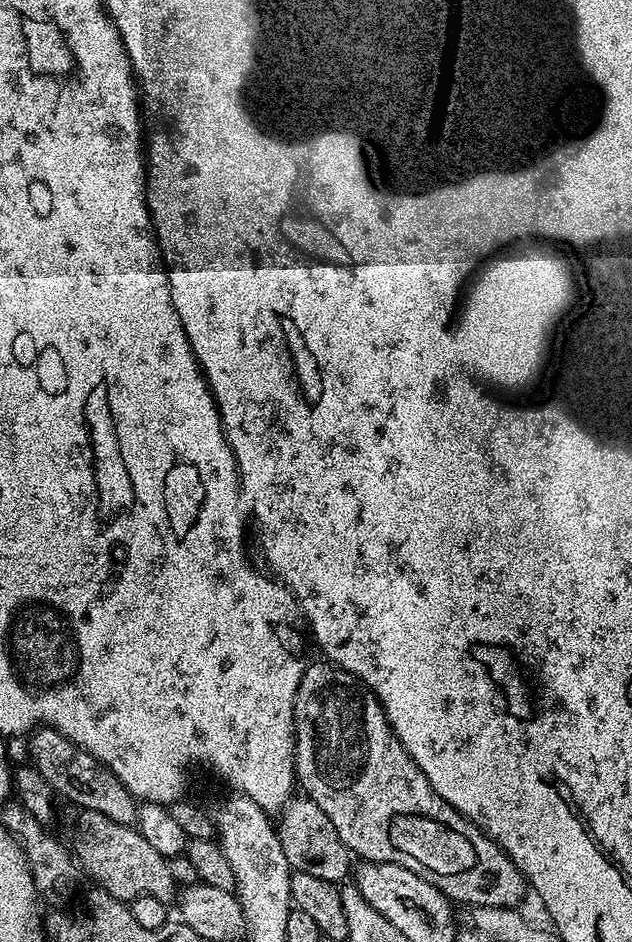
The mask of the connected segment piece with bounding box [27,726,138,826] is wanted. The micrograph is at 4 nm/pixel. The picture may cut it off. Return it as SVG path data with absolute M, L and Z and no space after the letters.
M41 726L27 737L27 741L31 767L36 768L61 797L64 795L70 803L77 804L77 809L97 812L119 824L135 825L138 801L106 765L99 764L89 752L53 728Z

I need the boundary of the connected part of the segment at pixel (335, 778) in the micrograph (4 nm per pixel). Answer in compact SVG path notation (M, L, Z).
M309 663L305 667L302 682L296 691L296 701L294 702L296 778L299 787L304 787L303 795L307 799L318 802L318 806L322 806L326 818L330 818L330 822L334 822L334 830L338 830L338 838L342 838L342 842L346 842L346 846L351 848L361 861L406 866L406 870L414 870L414 874L425 876L428 881L434 886L438 886L438 890L446 893L448 899L457 905L468 904L467 906L478 908L516 908L520 906L524 900L524 892L526 893L526 881L524 875L518 870L518 866L501 850L499 844L495 844L485 832L476 827L472 821L467 820L462 813L450 807L436 793L434 786L430 786L426 774L422 774L422 770L418 770L418 766L412 761L410 754L402 746L402 742L392 732L392 727L388 725L388 719L384 713L384 707L381 706L376 695L346 670L336 667L335 664L319 663Z

